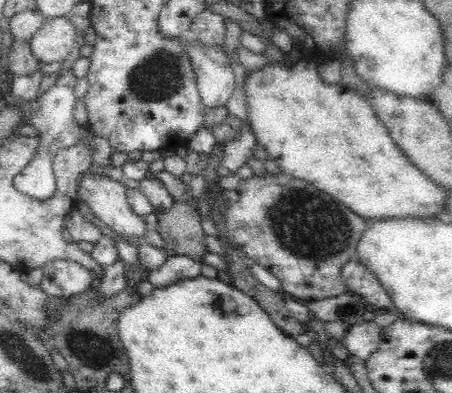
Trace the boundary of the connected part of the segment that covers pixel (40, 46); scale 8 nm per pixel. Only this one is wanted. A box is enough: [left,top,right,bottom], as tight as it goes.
[29,16,77,63]

